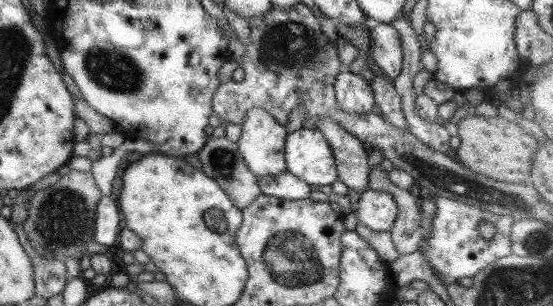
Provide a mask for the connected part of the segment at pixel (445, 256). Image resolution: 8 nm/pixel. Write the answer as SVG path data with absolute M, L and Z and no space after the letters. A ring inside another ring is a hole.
M434 197L433 201L437 206L437 213L433 220L433 229L428 239L428 252L425 258L432 272L440 273L442 283L433 279L439 287L447 289L450 284L457 284L460 278L472 278L486 269L486 266L511 254L511 228L514 222L509 216L495 215L486 209L476 208L474 205L449 197ZM484 221L492 222L496 228L492 241L484 240L478 232L477 226Z

